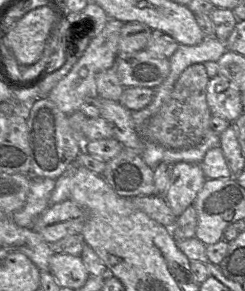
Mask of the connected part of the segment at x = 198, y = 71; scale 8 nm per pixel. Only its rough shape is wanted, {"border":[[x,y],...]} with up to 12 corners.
{"border":[[188,66],[142,139],[168,149],[199,145],[210,128],[210,78]]}

